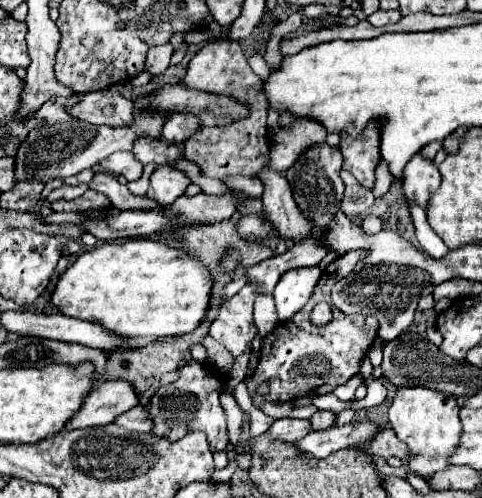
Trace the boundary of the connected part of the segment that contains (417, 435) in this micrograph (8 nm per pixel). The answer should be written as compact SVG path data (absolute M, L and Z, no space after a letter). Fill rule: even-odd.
M402 387L388 409L388 419L396 437L408 447L408 471L430 481L436 471L452 467L450 457L454 455L454 449L458 449L462 435L460 407L456 405L454 395L424 387Z

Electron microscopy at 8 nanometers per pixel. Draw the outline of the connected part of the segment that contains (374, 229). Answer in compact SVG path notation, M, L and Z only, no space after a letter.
M368 215L368 217L362 219L360 227L362 227L362 231L364 231L366 235L376 235L376 233L382 229L382 221L380 221L376 215Z

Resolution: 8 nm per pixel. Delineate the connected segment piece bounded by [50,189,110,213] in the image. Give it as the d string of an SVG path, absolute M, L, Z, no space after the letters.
M88 189L82 197L74 199L74 201L54 201L50 207L52 211L74 211L74 213L86 213L86 211L94 211L94 209L104 209L110 205L110 199L94 189Z

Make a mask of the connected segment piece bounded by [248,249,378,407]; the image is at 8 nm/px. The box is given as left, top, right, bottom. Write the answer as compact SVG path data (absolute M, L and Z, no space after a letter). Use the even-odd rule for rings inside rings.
M366 249L360 251L348 251L346 255L342 255L340 259L336 259L332 263L332 267L324 273L322 281L316 285L314 295L310 297L308 305L302 307L292 319L282 321L276 325L276 329L264 337L262 343L262 351L260 351L260 363L254 371L254 381L252 385L248 385L248 391L252 395L252 401L256 407L262 407L262 401L272 401L272 403L286 403L286 401L294 401L294 399L302 399L302 397L314 397L314 395L322 395L322 393L330 393L336 389L336 385L346 383L350 377L354 377L360 369L360 361L364 357L364 353L368 351L368 347L372 345L374 337L378 335L378 321L372 315L346 315L346 313L338 313L338 309L334 309L334 321L330 321L324 327L316 327L310 323L310 309L320 303L332 303L330 301L330 293L332 293L332 285L326 277L330 271L336 277L344 277L352 271L350 263L358 263L358 259L362 259L366 253ZM260 381L270 381L270 393L268 397L258 397L256 395L256 385Z

